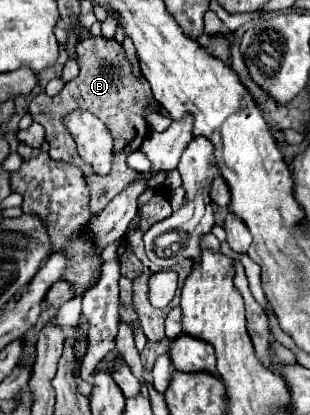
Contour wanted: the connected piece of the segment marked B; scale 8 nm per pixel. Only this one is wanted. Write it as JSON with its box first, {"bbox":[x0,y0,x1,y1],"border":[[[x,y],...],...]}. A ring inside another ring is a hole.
{"bbox":[29,37,155,211],"border":[[[89,37],[77,43],[77,55],[79,55],[79,67],[81,73],[77,79],[69,81],[63,91],[55,97],[33,97],[33,101],[29,103],[29,113],[33,117],[35,123],[45,127],[45,137],[49,141],[49,155],[55,161],[67,161],[73,163],[77,167],[81,167],[83,171],[87,171],[87,179],[89,179],[89,189],[91,189],[91,209],[93,211],[101,211],[103,207],[107,207],[107,203],[121,193],[125,187],[131,185],[131,181],[139,175],[137,171],[129,169],[125,159],[129,157],[129,153],[133,153],[135,149],[141,147],[145,135],[149,133],[147,129],[147,121],[145,121],[145,105],[149,101],[155,101],[149,89],[149,83],[137,81],[135,75],[131,73],[131,65],[125,59],[125,51],[117,41],[105,41],[103,37]],[[75,109],[83,109],[93,113],[95,117],[99,117],[105,127],[109,129],[115,145],[113,145],[113,161],[111,161],[111,171],[109,175],[101,177],[97,173],[91,171],[89,165],[85,165],[85,161],[79,157],[75,141],[71,139],[71,135],[67,133],[67,129],[63,127],[63,117]]]}

